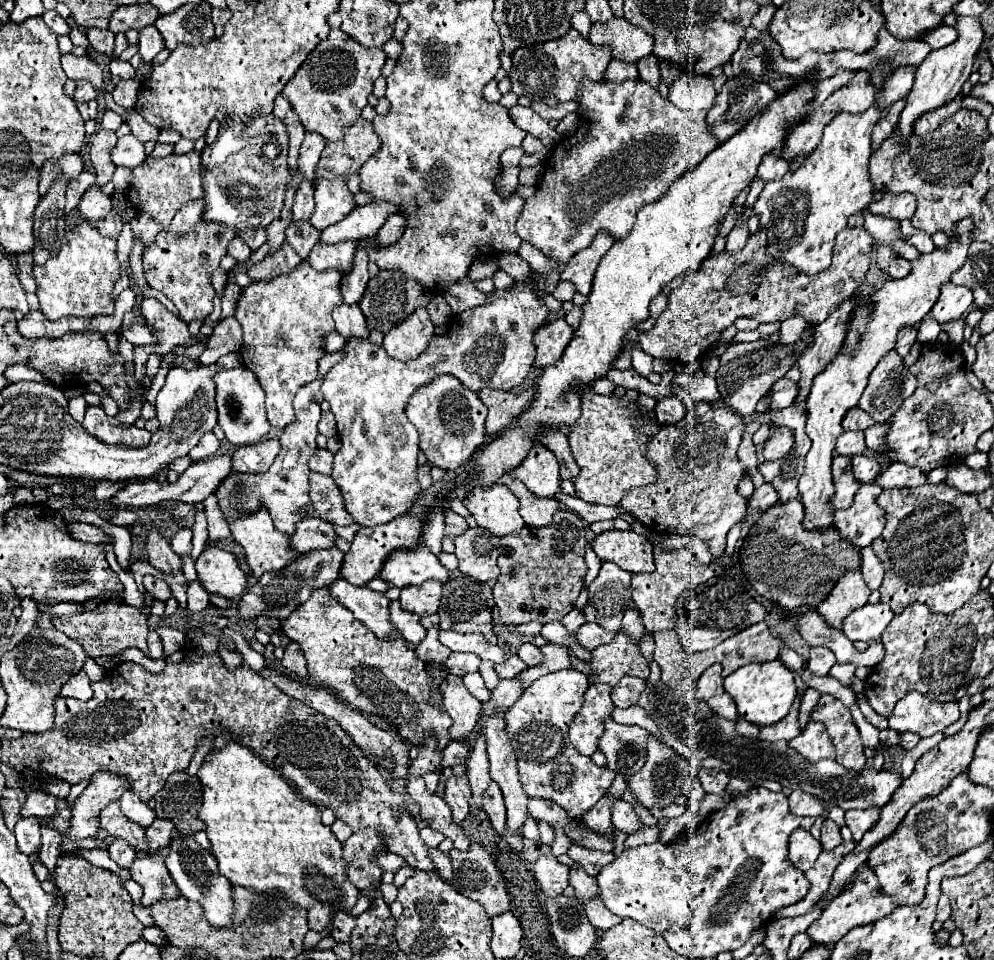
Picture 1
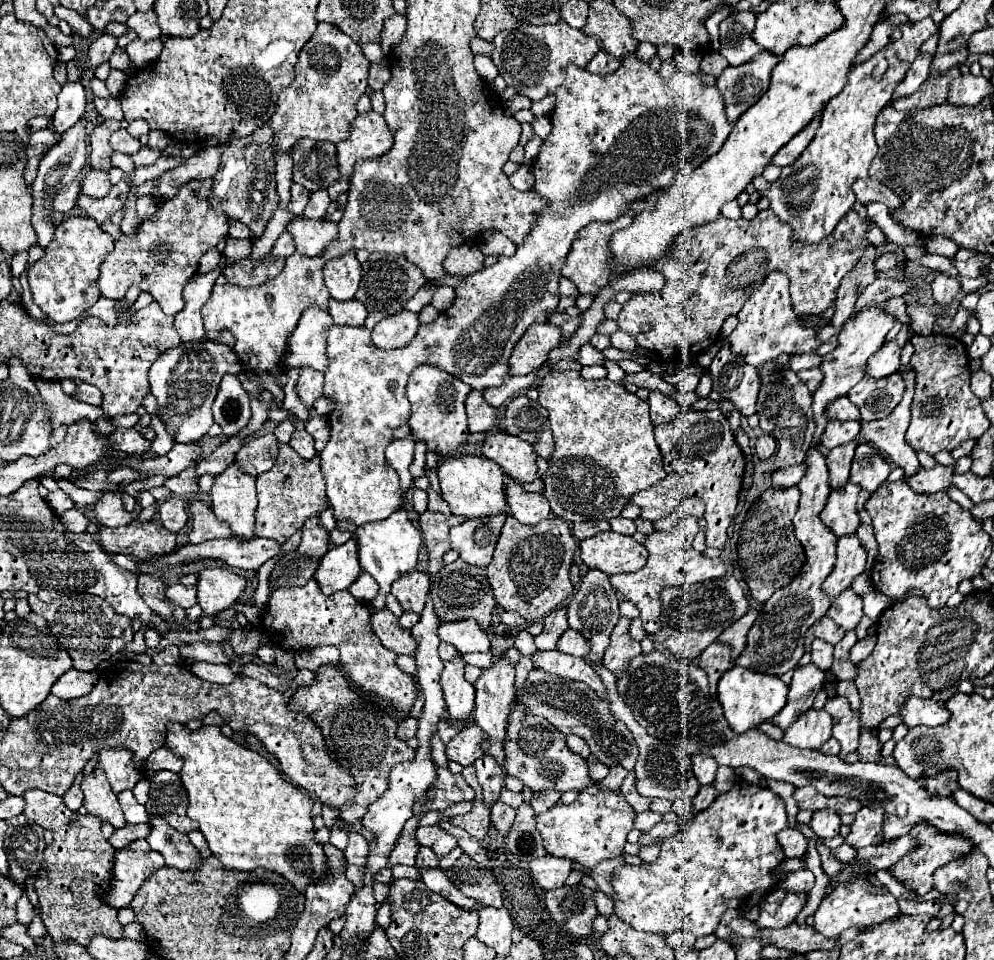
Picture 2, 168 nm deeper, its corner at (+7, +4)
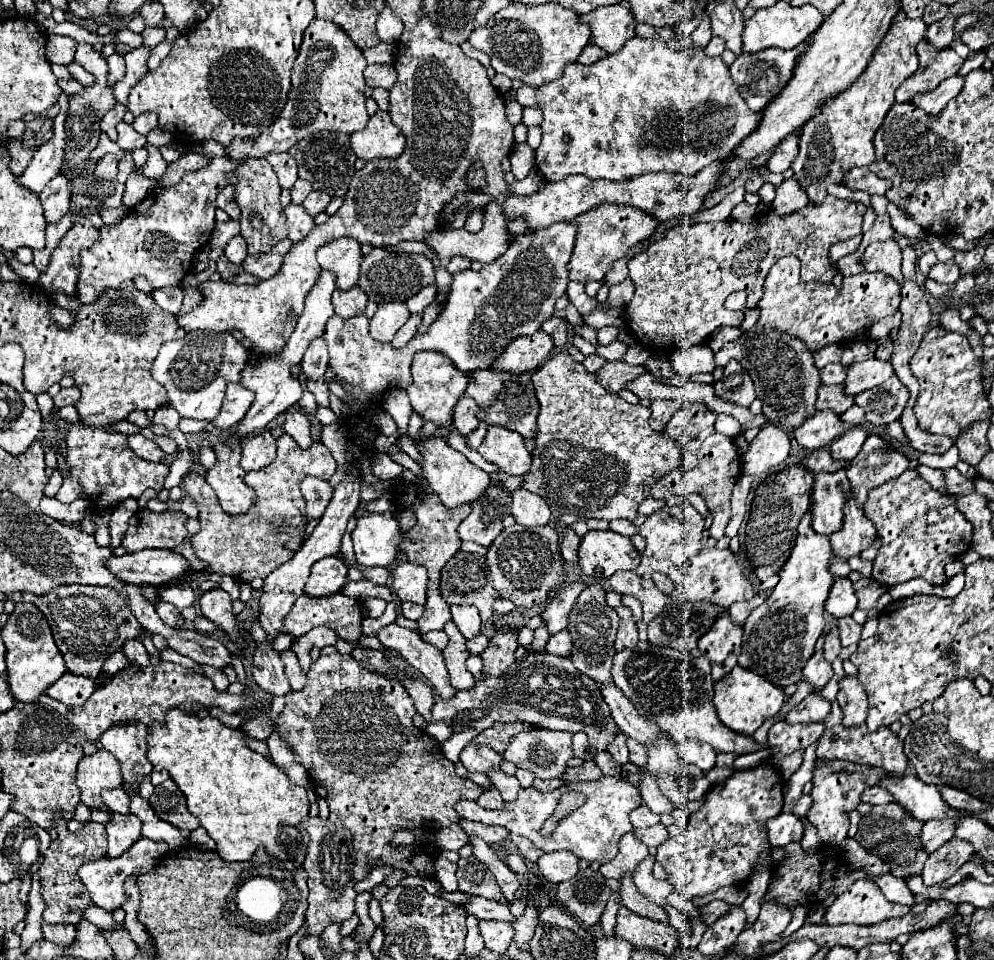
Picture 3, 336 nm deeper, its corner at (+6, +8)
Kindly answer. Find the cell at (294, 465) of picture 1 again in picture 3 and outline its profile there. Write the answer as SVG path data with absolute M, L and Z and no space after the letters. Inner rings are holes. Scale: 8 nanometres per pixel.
M316 337L308 345L304 359L302 359L302 369L308 379L314 379L314 381L324 379L324 373L328 369L328 349L326 349L324 337Z

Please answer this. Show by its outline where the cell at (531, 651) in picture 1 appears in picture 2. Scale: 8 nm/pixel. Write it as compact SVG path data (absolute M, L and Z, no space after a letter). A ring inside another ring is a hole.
M535 651L531 655L531 661L537 669L545 669L547 673L555 673L559 677L567 677L567 679L573 679L573 681L587 683L603 699L607 699L605 697L605 685L601 683L597 673L593 673L591 665L585 659L569 657L561 651Z

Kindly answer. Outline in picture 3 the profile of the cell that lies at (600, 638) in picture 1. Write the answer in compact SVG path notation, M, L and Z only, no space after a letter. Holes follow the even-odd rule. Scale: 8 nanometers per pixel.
M566 629L552 635L548 639L548 643L546 643L546 653L550 653L550 655L570 657L570 651L572 651L572 637L570 637L570 633Z

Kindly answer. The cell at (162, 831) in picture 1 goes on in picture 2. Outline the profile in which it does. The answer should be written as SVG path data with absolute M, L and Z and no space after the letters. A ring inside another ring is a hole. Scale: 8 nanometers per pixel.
M141 823L141 825L125 825L121 829L115 829L113 837L109 839L109 843L113 845L113 849L123 849L125 845L141 839L141 837L147 837L151 833L149 825L147 823Z

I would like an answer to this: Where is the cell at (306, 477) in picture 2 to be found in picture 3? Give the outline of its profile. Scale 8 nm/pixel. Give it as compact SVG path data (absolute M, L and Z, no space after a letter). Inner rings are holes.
M282 435L278 441L278 457L274 463L260 471L246 473L246 485L252 485L256 493L256 503L238 517L230 517L216 499L214 489L204 481L202 475L190 473L184 479L184 491L192 495L200 509L202 531L190 539L194 553L212 565L220 575L230 575L238 581L250 583L256 577L266 579L276 567L290 561L294 553L306 541L306 503L302 501L300 481L308 475L330 479L336 471L336 461L330 451L320 443L312 443L310 449L302 449L290 435Z

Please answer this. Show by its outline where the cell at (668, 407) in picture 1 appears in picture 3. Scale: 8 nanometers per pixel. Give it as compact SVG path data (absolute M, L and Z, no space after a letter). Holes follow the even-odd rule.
M652 401L650 409L652 409L652 417L650 417L650 427L654 431L664 431L666 423L670 421L670 417L674 415L674 411L680 407L678 401Z

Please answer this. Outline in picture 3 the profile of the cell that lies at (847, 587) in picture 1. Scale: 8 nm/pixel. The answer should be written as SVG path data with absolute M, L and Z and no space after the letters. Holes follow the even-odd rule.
M850 491L850 497L846 497L842 529L838 533L830 535L834 553L842 559L860 555L866 547L870 547L874 543L874 537L876 537L874 523L864 515L864 511L858 507L858 503L854 501L854 495Z

